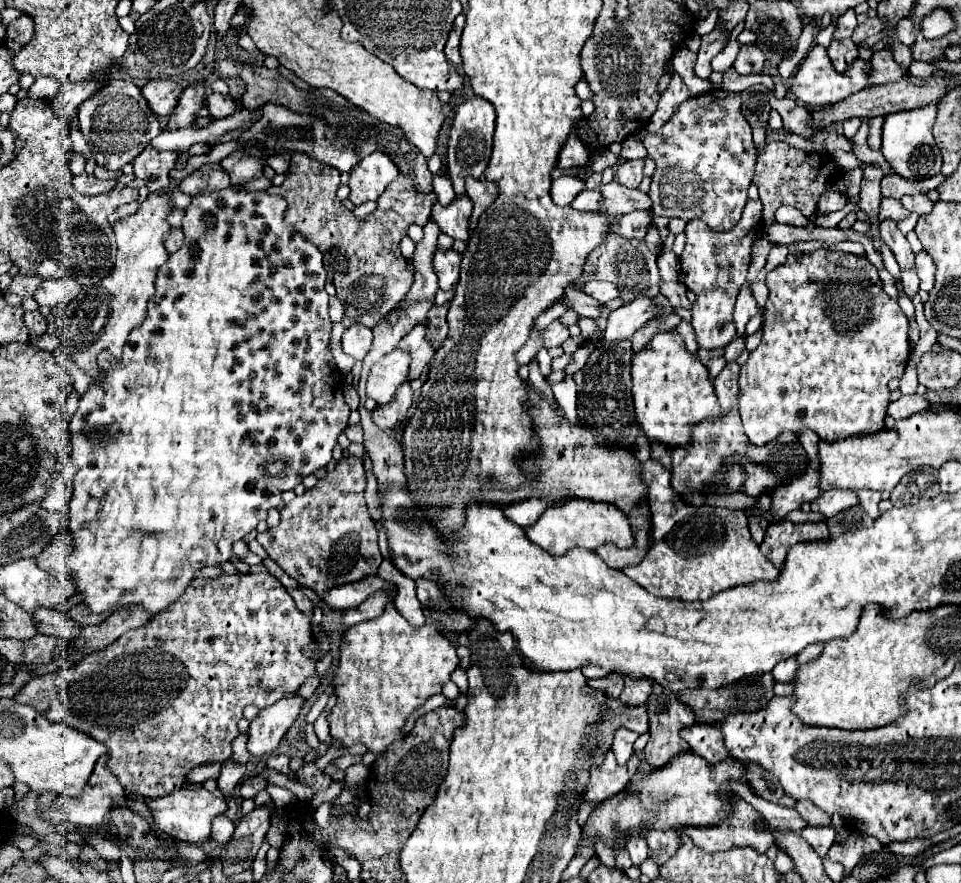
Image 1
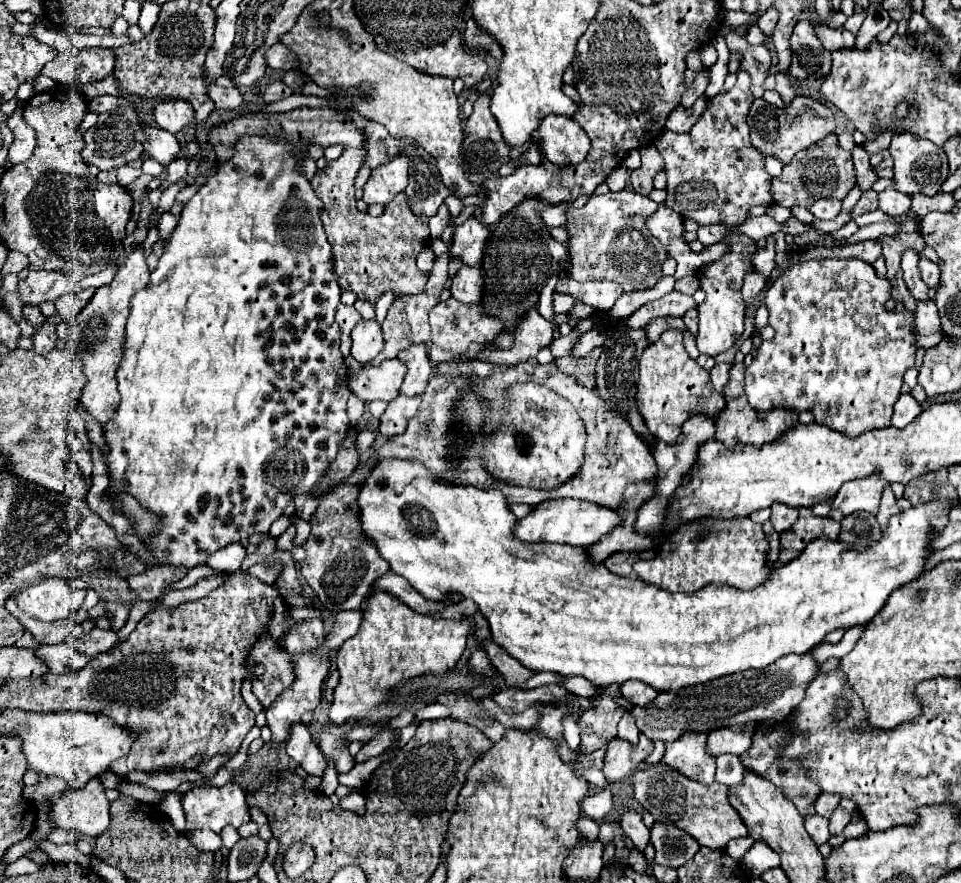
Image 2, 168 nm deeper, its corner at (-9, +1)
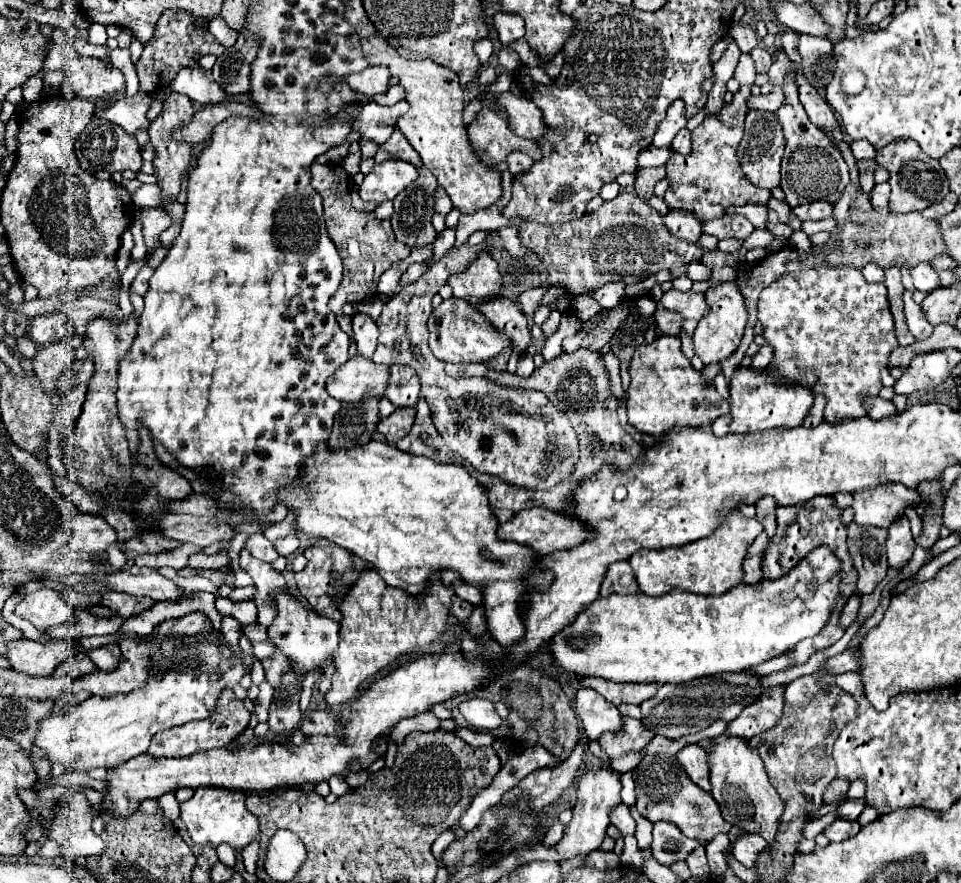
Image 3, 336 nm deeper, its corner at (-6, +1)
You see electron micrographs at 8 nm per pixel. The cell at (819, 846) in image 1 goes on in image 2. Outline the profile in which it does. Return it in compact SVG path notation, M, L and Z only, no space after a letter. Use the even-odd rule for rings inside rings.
M838 806L838 808L834 810L834 814L830 816L830 834L832 834L832 836L840 834L840 832L846 828L846 824L850 822L850 818L852 818L852 814Z

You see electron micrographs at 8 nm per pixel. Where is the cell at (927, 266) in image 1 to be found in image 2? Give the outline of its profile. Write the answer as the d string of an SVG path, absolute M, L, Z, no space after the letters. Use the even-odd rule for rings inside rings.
M920 258L920 262L918 262L918 270L920 270L920 278L930 286L930 288L938 288L938 284L940 284L940 268L938 268L938 264L934 264L934 262L930 262L928 258Z

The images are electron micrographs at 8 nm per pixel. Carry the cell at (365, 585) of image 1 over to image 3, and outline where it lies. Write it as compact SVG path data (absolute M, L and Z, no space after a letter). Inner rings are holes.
M459 576L455 578L453 588L455 588L455 594L457 594L459 598L463 598L463 600L467 600L467 602L475 604L475 606L477 606L477 604L481 604L481 600L483 600L483 596L481 596L479 588L475 588L475 586L471 586L471 584L463 582Z

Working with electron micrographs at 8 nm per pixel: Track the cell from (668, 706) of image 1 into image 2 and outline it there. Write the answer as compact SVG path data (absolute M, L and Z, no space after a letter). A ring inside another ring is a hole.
M684 734L680 740L666 744L666 754L662 760L690 780L702 784L714 782L716 760L706 752L706 734Z

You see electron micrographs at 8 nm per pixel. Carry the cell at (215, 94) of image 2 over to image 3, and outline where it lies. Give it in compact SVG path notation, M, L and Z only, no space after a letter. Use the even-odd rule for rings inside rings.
M197 66L197 70L181 70L169 86L173 92L189 96L193 102L199 102L203 106L219 104L227 98L225 90L219 88L219 84L211 78L209 70L203 70Z

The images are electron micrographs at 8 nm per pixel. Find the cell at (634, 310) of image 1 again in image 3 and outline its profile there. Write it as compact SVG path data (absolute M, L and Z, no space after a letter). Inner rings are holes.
M671 288L671 290L667 290L663 294L663 298L659 300L659 304L665 306L667 310L679 312L685 320L689 320L689 318L699 320L707 312L707 304L705 304L703 294L697 294L693 290L679 292L679 290L673 290Z

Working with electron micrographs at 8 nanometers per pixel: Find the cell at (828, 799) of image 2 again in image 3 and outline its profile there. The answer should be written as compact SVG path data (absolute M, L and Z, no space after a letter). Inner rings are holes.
M835 778L835 782L831 782L831 786L827 786L823 802L825 804L835 804L841 796L847 794L847 790L849 790L849 782L841 780L841 778Z

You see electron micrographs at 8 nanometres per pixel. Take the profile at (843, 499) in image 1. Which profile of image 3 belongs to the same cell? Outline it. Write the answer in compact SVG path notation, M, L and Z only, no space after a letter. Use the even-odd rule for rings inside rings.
M879 482L877 486L853 494L853 522L859 526L887 528L899 514L903 514L905 506L915 506L915 502L919 502L915 490L897 482Z

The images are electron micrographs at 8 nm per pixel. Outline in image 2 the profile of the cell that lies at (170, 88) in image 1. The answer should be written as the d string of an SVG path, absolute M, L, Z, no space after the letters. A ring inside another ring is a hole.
M178 98L172 100L164 100L162 104L156 106L154 112L154 120L160 128L168 130L170 134L178 134L184 132L184 142L180 144L180 152L176 154L176 158L184 158L184 160L192 160L198 154L198 142L196 142L196 126L194 126L194 108L192 104L186 104Z

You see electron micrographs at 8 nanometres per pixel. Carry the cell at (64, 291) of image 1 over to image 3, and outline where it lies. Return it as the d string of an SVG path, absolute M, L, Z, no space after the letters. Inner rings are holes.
M77 298L67 314L79 336L85 334L85 326L87 326L87 322L91 322L91 318L97 318L99 314L103 314L105 318L119 316L115 304L111 304L107 300L99 300L99 298Z

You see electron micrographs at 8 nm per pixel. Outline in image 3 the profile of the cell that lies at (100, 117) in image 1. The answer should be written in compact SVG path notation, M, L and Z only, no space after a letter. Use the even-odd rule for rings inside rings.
M93 120L79 136L77 144L77 158L79 164L89 170L89 172L99 172L99 170L107 170L107 172L121 172L121 170L133 170L139 172L141 168L141 152L137 146L135 136L127 134L119 124L107 122L107 120Z

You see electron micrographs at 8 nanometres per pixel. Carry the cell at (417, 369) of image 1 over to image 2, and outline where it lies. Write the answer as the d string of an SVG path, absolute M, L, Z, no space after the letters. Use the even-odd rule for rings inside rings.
M414 344L408 350L402 350L398 354L398 360L408 368L406 378L402 382L402 388L400 388L400 394L404 394L404 396L422 396L424 388L428 384L430 372L432 372L426 346Z

